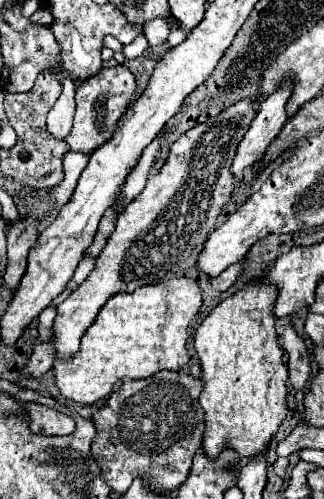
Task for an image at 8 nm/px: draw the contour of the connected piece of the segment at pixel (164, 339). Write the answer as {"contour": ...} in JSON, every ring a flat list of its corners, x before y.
{"contour":[[172,279,160,285,142,285,132,293,112,295,98,319,82,335,80,349,70,357,56,357,52,365,54,385,76,403,92,405,110,395,116,383,146,379,160,369,182,369,188,363,188,327,202,305,202,295,192,279]]}

